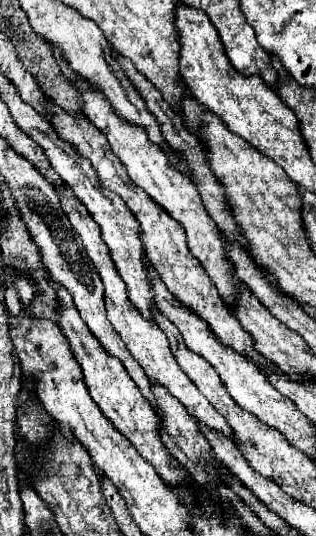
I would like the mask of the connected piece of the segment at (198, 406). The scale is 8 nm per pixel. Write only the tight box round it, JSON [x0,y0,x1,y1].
[58,184,238,444]

